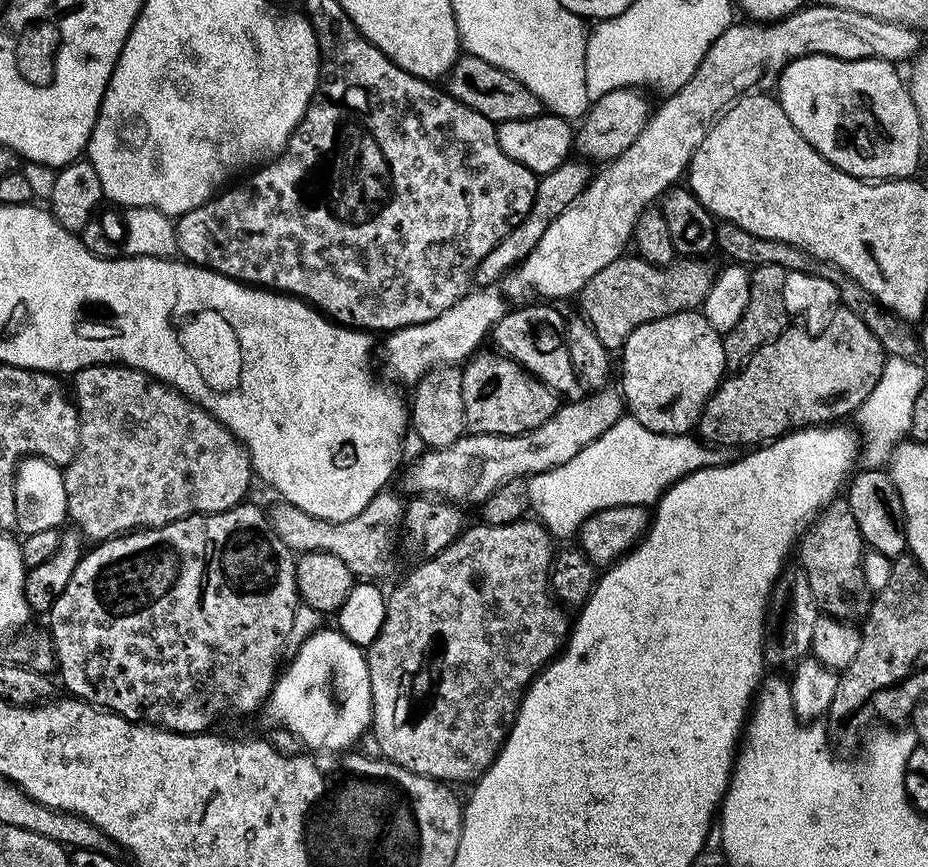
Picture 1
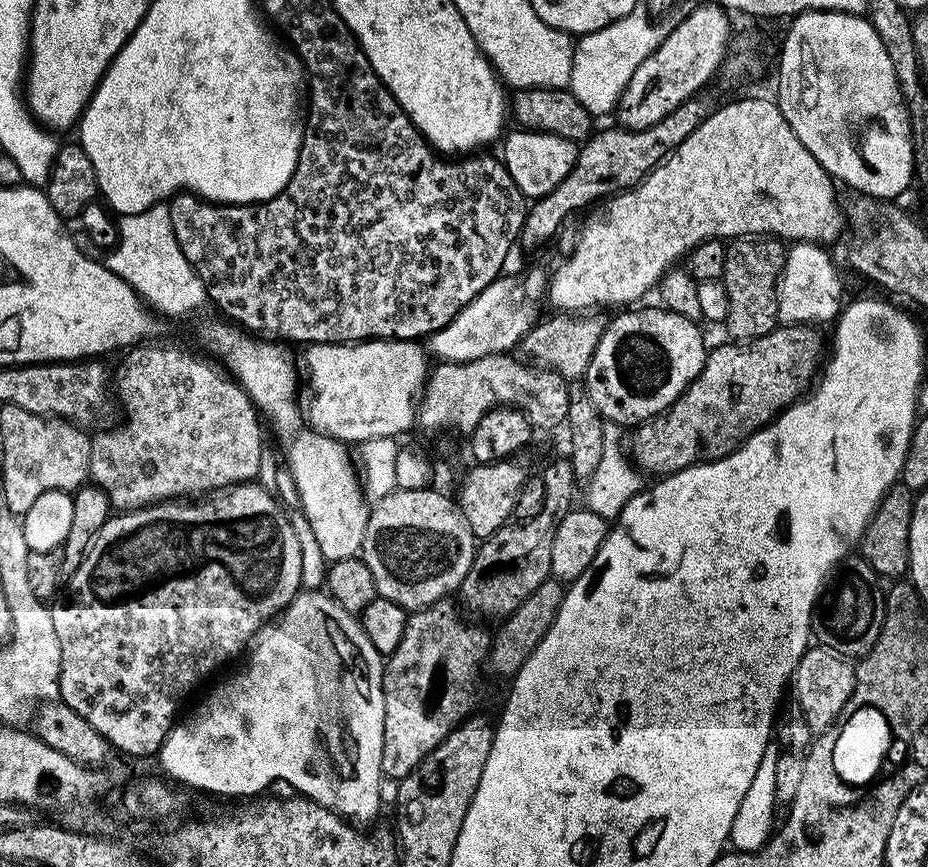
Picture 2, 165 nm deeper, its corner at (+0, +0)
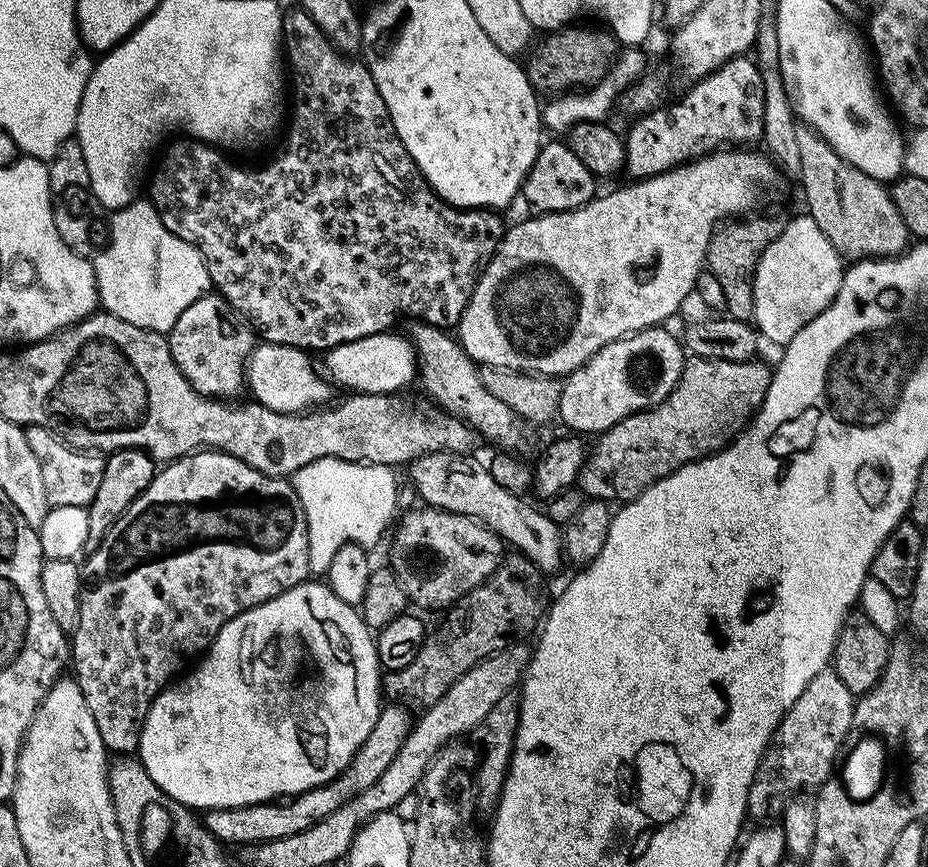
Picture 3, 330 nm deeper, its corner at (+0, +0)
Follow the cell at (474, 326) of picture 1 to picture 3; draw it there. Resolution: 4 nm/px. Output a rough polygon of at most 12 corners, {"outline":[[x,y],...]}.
{"outline":[[257,343],[244,365],[251,399],[306,412],[333,385],[302,348]]}

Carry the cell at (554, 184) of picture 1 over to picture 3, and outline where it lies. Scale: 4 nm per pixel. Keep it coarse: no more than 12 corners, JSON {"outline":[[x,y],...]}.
{"outline":[[735,56],[624,136],[633,181],[764,134],[755,59]]}

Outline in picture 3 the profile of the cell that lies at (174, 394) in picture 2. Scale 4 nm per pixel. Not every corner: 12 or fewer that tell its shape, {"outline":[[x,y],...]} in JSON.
{"outline":[[219,292],[166,335],[178,370],[213,398],[245,391],[258,337]]}

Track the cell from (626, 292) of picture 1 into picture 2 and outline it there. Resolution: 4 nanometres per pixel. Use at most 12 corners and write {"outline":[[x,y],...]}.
{"outline":[[552,314],[518,352],[569,382],[588,371],[600,314]]}

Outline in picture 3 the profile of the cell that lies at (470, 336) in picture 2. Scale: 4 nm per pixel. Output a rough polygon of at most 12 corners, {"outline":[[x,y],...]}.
{"outline":[[395,331],[323,353],[349,393],[399,393],[418,376],[416,349]]}

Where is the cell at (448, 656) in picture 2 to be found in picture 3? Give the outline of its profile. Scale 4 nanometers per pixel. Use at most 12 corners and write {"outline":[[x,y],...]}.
{"outline":[[388,702],[328,784],[287,802],[210,808],[221,845],[255,846],[310,830],[382,778],[410,731]]}

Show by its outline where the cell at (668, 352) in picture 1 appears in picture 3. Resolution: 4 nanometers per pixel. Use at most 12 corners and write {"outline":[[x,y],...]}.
{"outline":[[657,326],[602,346],[560,390],[559,423],[599,434],[662,403],[686,359]]}

